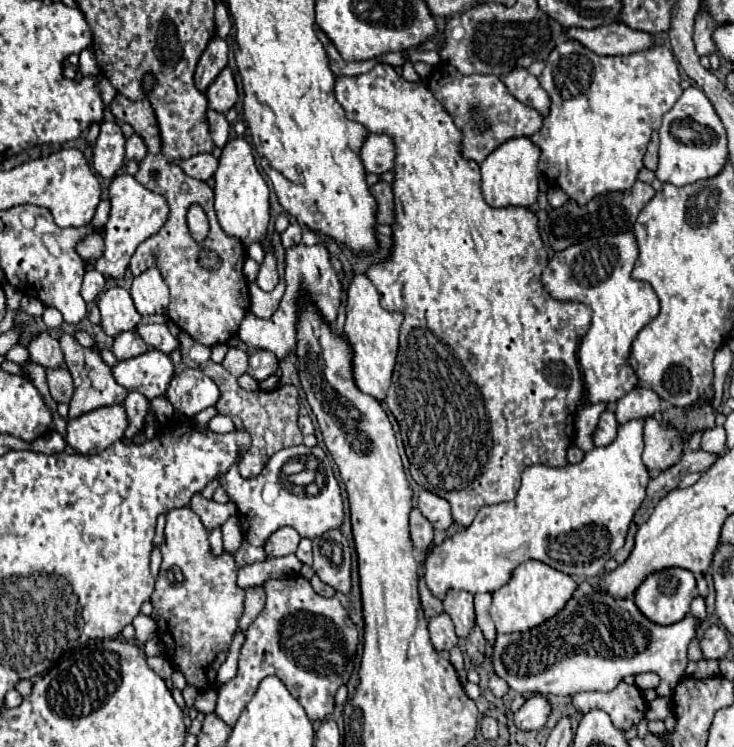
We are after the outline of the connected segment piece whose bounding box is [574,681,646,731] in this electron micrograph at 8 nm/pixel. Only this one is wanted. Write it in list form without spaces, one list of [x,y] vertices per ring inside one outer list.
[[[620,683],[616,689],[604,693],[604,691],[586,691],[574,695],[574,705],[580,709],[580,713],[588,713],[592,709],[604,709],[612,723],[626,731],[632,723],[638,723],[644,717],[646,701],[642,697],[642,691],[636,685]]]

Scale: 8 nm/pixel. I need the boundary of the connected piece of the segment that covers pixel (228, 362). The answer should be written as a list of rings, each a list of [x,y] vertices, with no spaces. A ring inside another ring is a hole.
[[[232,347],[232,349],[226,353],[222,365],[224,365],[234,377],[240,377],[240,375],[246,373],[246,369],[248,369],[248,353],[246,353],[244,349]]]

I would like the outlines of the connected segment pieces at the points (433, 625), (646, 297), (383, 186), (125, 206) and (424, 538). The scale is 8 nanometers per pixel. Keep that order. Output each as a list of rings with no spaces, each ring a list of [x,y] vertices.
[[[446,613],[432,617],[428,621],[428,631],[430,631],[430,641],[438,653],[448,653],[458,643],[458,637],[454,633],[454,623]]]
[[[626,231],[626,233],[618,233],[618,235],[604,235],[598,239],[582,241],[582,245],[572,245],[570,249],[564,249],[554,255],[554,259],[548,263],[548,267],[542,273],[542,285],[554,299],[580,301],[580,303],[590,305],[594,311],[592,325],[590,325],[586,337],[582,337],[580,349],[578,349],[578,361],[580,361],[584,383],[586,383],[586,399],[590,403],[606,401],[612,405],[638,385],[638,377],[628,363],[630,347],[632,347],[632,341],[638,335],[638,331],[660,313],[660,301],[648,283],[636,281],[630,277],[636,259],[638,259],[636,237],[632,231]]]
[[[378,181],[376,185],[372,185],[372,193],[378,201],[378,223],[394,223],[394,193],[392,193],[392,185]]]
[[[122,173],[116,175],[110,183],[110,217],[104,225],[104,241],[106,241],[106,249],[104,255],[96,261],[94,269],[100,271],[106,277],[114,277],[114,279],[122,279],[124,271],[130,263],[132,253],[136,251],[136,247],[146,241],[150,235],[158,233],[158,229],[164,225],[166,217],[168,217],[168,203],[162,195],[156,195],[152,191],[148,191],[144,185],[140,185],[132,175]]]
[[[416,507],[410,513],[410,537],[420,551],[426,551],[432,545],[432,525]]]

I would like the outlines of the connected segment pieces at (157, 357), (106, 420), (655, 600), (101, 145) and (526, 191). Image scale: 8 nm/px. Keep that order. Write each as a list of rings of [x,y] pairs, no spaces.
[[[150,349],[138,357],[118,361],[112,367],[112,375],[124,389],[154,399],[166,393],[170,379],[174,377],[174,365],[166,353]]]
[[[124,405],[100,407],[90,413],[84,413],[78,419],[68,421],[66,441],[78,453],[94,455],[110,447],[114,441],[124,437],[128,427],[128,417]]]
[[[670,567],[670,569],[662,569],[662,571],[648,575],[642,581],[642,585],[638,585],[634,593],[634,603],[638,605],[642,615],[646,615],[650,621],[658,625],[672,625],[672,623],[682,621],[688,615],[690,603],[696,595],[698,595],[698,589],[696,589],[694,575],[688,569]]]
[[[102,121],[92,155],[92,167],[98,175],[106,179],[116,175],[116,171],[124,165],[124,143],[126,139],[120,125],[114,121]]]
[[[512,137],[504,141],[490,157],[482,163],[482,193],[484,199],[492,207],[508,207],[508,205],[524,205],[530,207],[538,197],[538,161],[540,149],[530,141],[530,137]]]

